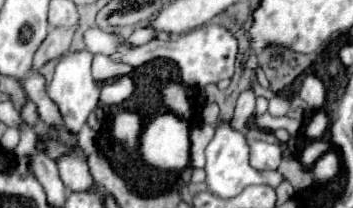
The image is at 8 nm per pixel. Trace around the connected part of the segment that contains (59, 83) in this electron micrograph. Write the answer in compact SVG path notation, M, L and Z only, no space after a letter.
M75 51L75 53L63 55L55 67L53 81L49 83L49 95L59 105L63 123L71 133L77 133L85 125L89 113L99 103L101 89L100 84L91 77L91 61L93 61L93 55L89 51Z

